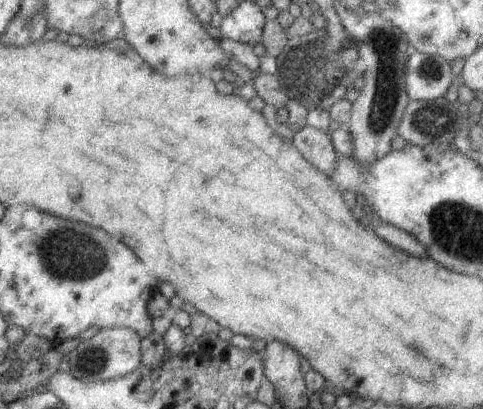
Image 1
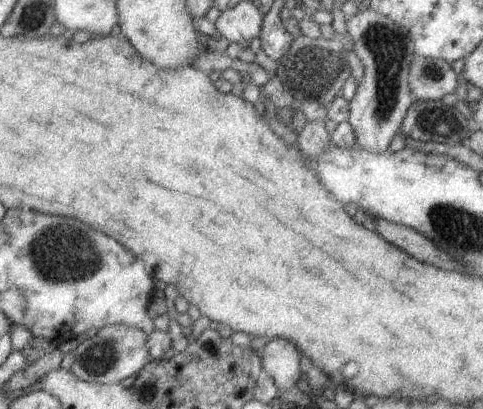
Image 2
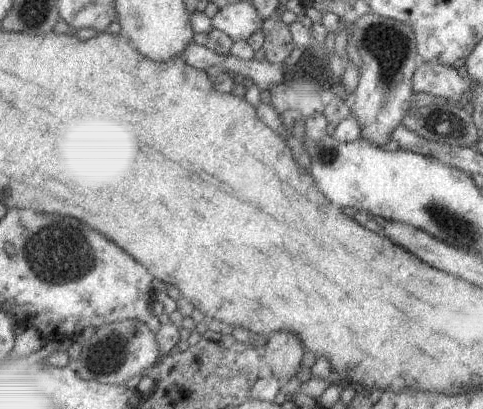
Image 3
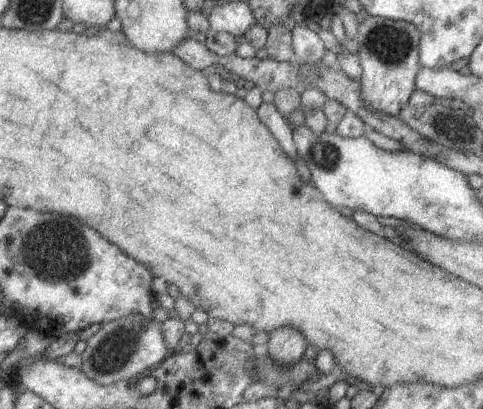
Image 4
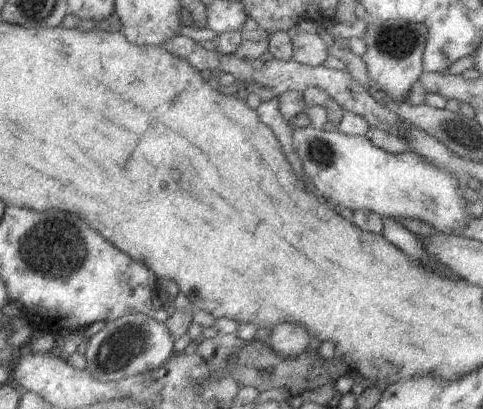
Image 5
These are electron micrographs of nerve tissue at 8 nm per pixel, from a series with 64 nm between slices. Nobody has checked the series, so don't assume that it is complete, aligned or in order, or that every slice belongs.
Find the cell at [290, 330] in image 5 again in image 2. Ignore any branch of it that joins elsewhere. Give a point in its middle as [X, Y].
[282, 359]

